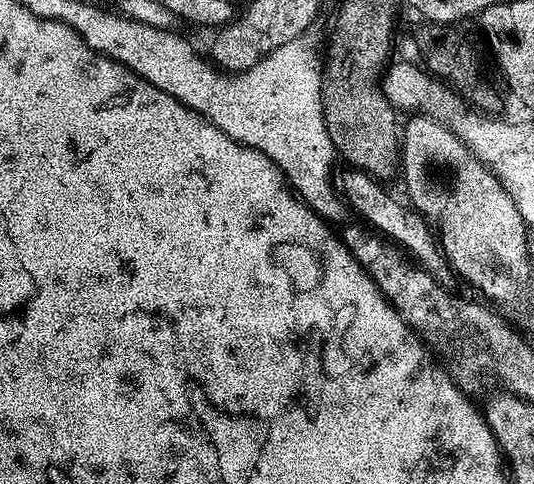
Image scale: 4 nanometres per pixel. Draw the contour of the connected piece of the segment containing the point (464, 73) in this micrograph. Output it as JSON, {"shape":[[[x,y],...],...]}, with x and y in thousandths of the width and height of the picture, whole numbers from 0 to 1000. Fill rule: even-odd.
{"shape":[[[783,45],[770,76],[781,99],[790,101],[796,122],[794,136],[809,157],[833,169],[843,182],[848,182],[867,205],[884,213],[903,231],[919,238],[940,236],[942,205],[933,188],[904,174],[904,155],[901,151],[901,122],[895,105],[875,89],[873,72],[856,52],[818,52],[815,45]]]}

